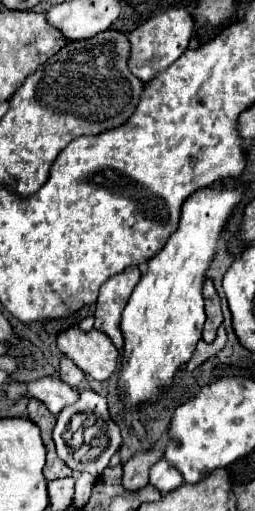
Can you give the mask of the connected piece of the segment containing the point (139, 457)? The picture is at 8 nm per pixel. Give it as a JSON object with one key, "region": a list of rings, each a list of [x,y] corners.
{"region":[[[137,452],[123,464],[123,488],[127,492],[137,492],[149,482],[151,464],[163,458],[161,452]]]}

